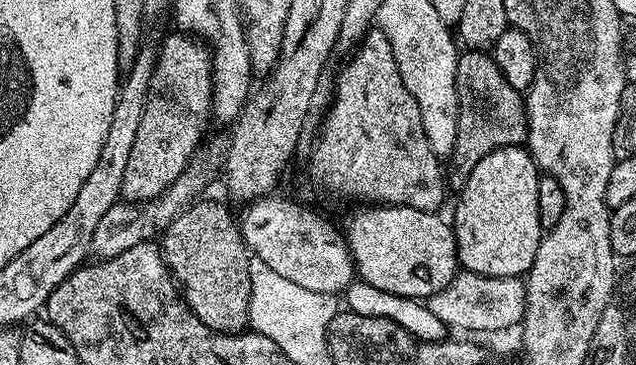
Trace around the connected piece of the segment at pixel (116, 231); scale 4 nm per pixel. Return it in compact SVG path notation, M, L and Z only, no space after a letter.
M195 161L188 163L187 170L179 174L177 181L173 181L169 189L160 193L155 199L115 203L105 212L105 217L97 221L90 254L95 255L94 258L99 261L112 259L117 257L117 253L125 253L125 249L133 249L133 245L154 240L156 236L164 232L172 221L201 195L199 193L203 186L211 179L210 169L203 163L197 163Z

